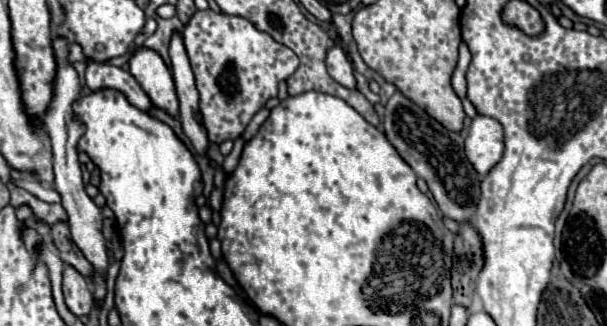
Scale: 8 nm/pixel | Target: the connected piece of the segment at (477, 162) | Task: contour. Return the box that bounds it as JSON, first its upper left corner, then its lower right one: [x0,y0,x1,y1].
[466,115,504,177]

